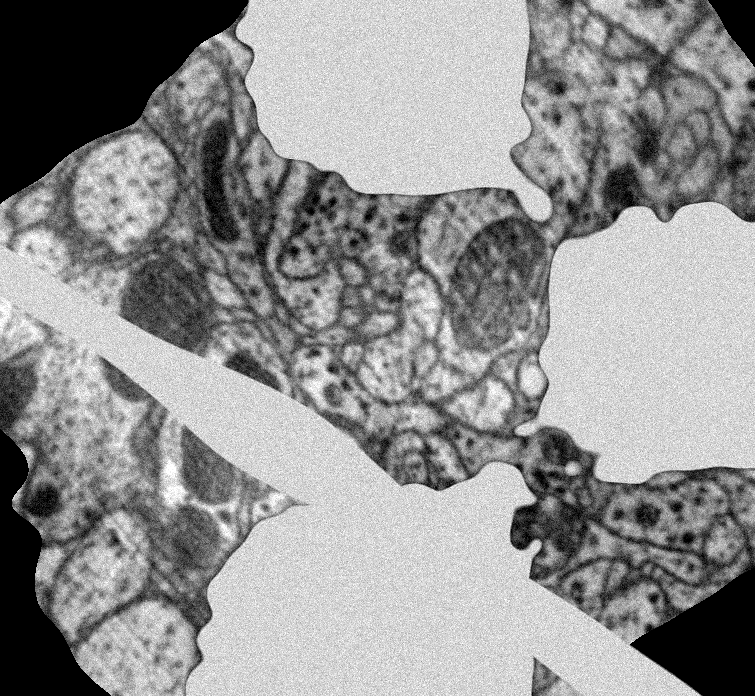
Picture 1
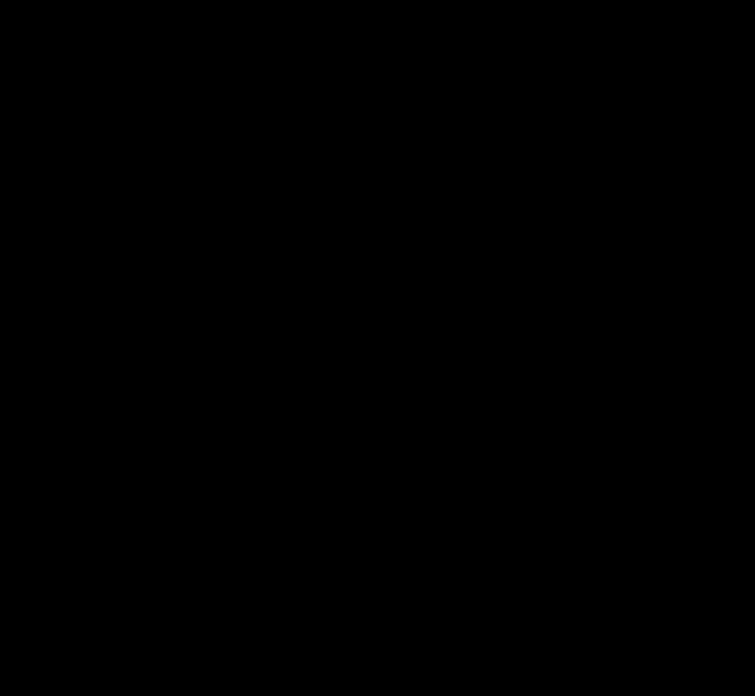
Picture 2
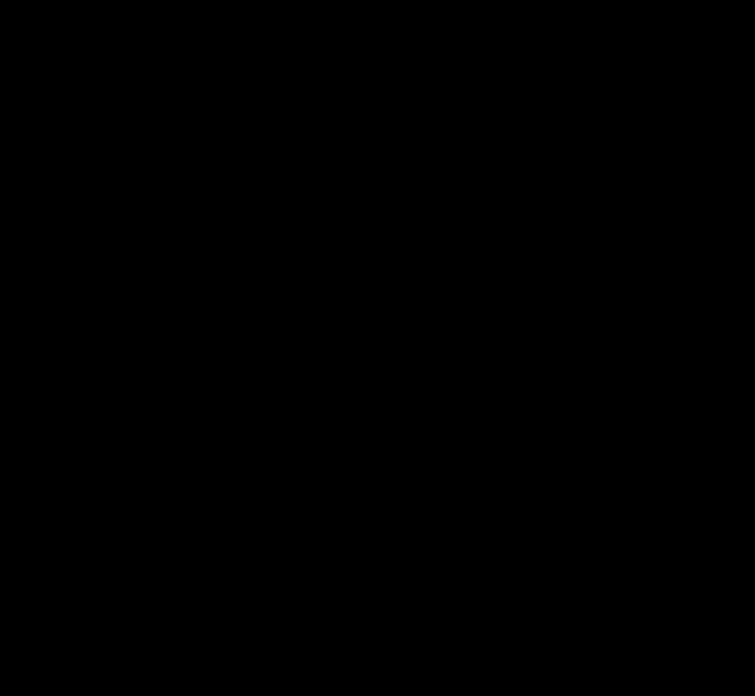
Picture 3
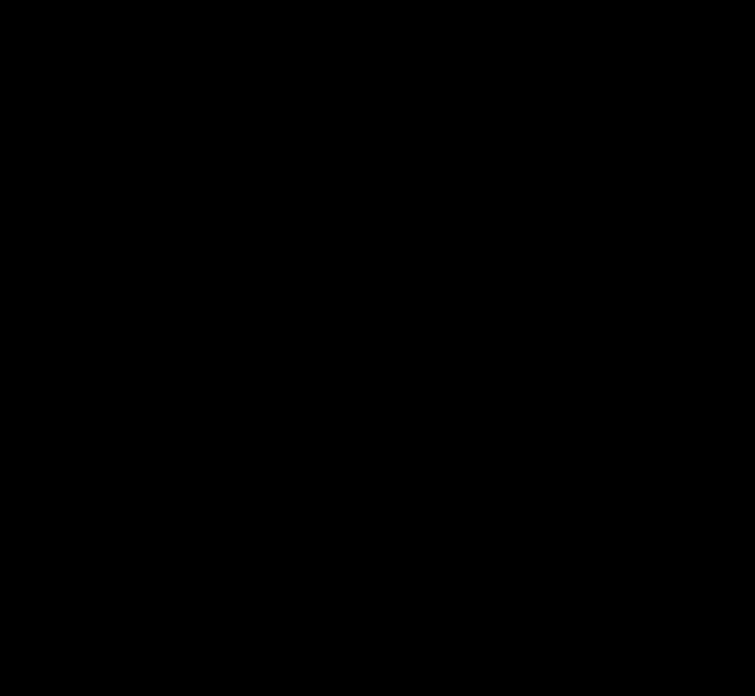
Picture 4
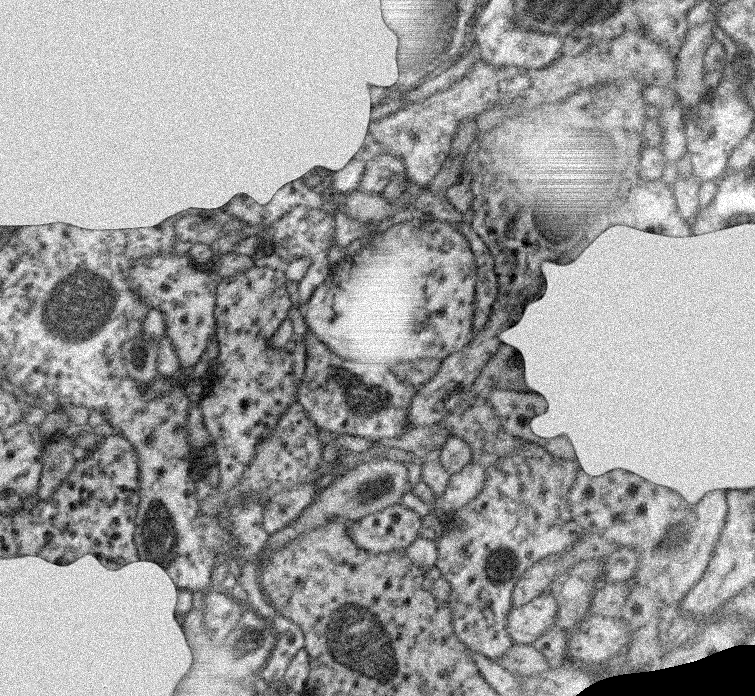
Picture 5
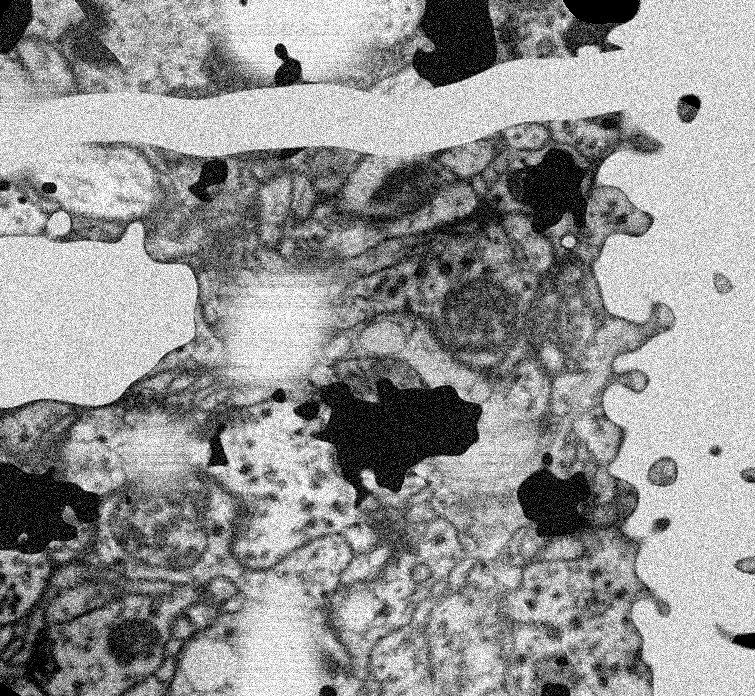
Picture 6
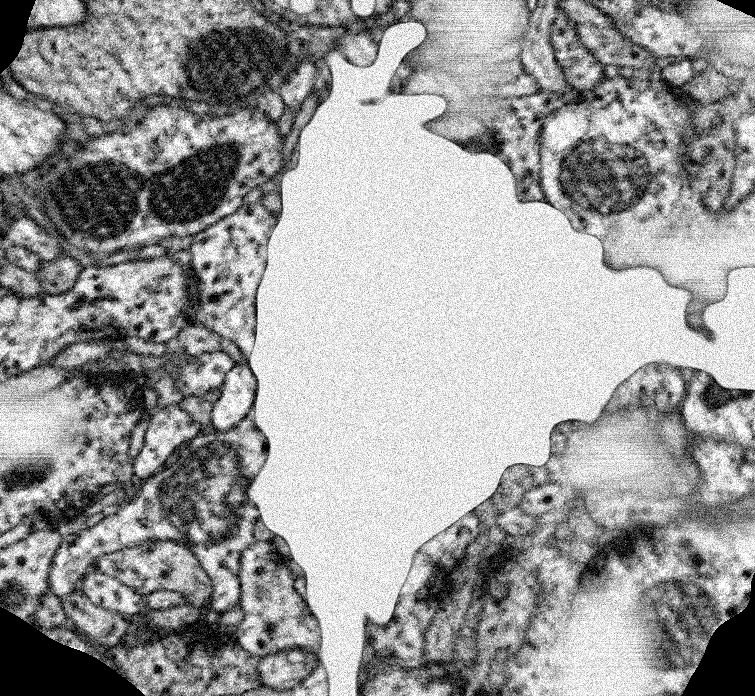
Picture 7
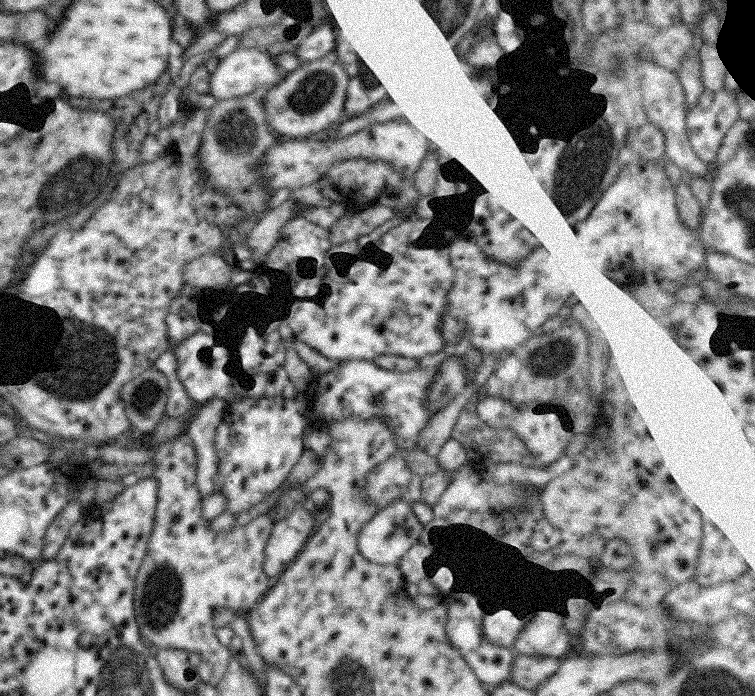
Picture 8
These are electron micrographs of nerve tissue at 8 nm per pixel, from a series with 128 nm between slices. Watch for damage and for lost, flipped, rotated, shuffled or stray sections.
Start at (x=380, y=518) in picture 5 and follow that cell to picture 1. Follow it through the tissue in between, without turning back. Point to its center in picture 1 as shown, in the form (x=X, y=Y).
(x=675, y=519)

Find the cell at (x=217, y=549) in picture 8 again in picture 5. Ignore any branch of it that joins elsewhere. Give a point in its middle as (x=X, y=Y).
(x=54, y=303)

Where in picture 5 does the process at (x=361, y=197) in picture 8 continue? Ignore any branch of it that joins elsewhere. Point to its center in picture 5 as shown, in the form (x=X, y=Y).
(x=378, y=171)

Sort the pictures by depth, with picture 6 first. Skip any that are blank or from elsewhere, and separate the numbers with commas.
6, 1, 7, 8, 5

